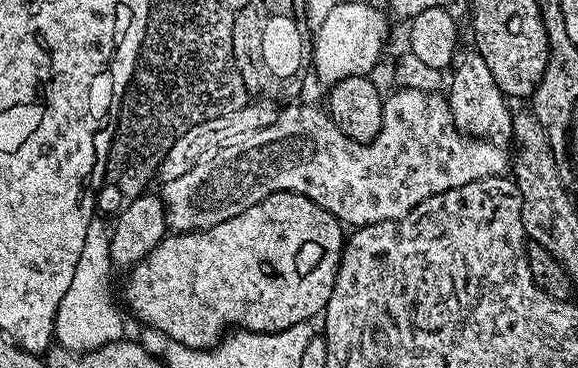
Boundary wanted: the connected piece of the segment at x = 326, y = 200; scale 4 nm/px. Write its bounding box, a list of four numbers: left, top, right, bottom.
[161,88,509,233]

